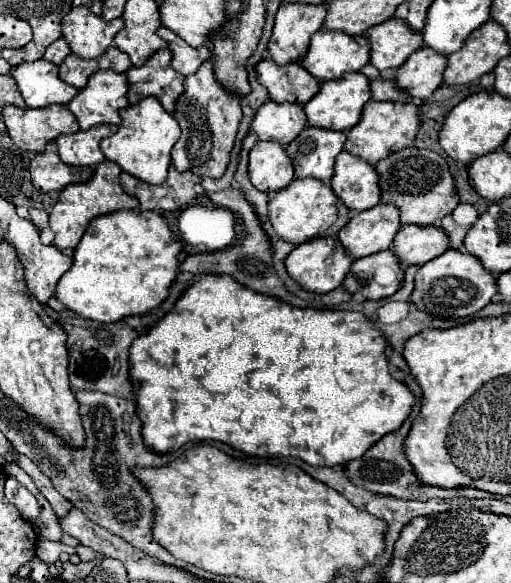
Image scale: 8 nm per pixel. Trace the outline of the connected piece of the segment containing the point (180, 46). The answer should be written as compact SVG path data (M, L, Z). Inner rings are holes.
M161 27L157 33L159 33L161 39L165 39L169 43L169 49L173 53L173 61L171 61L173 69L177 73L185 75L185 77L189 77L191 73L195 73L199 69L199 65L211 57L211 53L209 53L207 47L203 47L203 49L197 51L197 49L189 47L185 41L181 41L179 35L175 35L173 31L169 31L165 27Z

